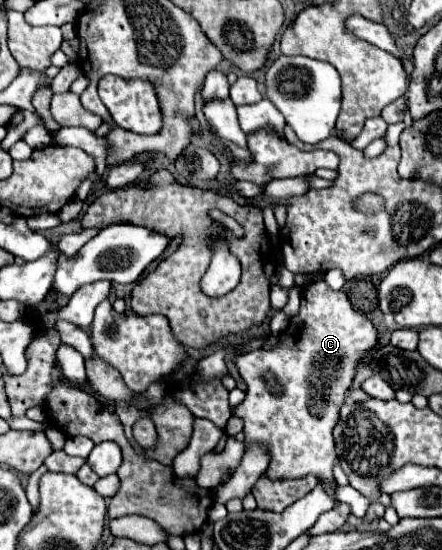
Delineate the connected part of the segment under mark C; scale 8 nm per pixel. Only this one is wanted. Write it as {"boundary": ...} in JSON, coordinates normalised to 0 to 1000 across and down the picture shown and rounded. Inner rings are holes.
{"boundary":[[[713,509],[681,527],[681,564],[667,578],[658,578],[649,600],[636,607],[636,625],[618,636],[559,640],[532,655],[541,680],[559,698],[559,724],[527,742],[527,756],[550,764],[554,811],[568,811],[577,804],[604,815],[609,847],[595,862],[600,869],[609,873],[690,869],[708,862],[713,869],[722,869],[731,891],[762,913],[758,902],[762,876],[749,858],[762,829],[758,829],[758,807],[749,785],[753,775],[762,771],[762,753],[781,727],[781,713],[794,702],[803,665],[826,647],[826,640],[848,629],[848,622],[853,622],[848,593],[821,571],[799,564],[785,535],[776,527],[767,531],[749,527],[731,509]],[[604,676],[618,680],[622,691],[631,695],[636,716],[622,720],[604,709],[604,698],[595,691]]]}

